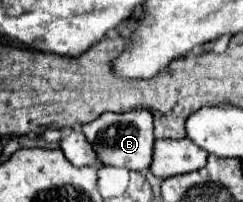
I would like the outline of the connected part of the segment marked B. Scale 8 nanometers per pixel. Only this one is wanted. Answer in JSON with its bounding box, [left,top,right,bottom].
[83,109,153,171]

